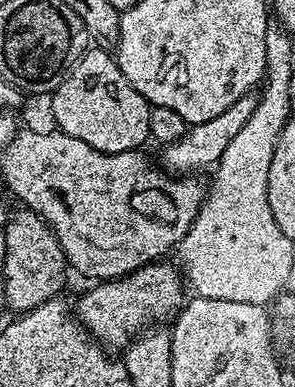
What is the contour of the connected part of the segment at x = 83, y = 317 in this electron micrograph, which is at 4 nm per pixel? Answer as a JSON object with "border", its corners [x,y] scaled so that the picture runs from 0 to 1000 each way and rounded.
{"border":[[[532,672],[420,718],[373,718],[302,736],[312,742],[275,765],[271,783],[254,783],[254,819],[356,897],[431,897],[492,853],[532,837],[580,835],[624,793],[631,729],[614,700],[586,680],[583,687],[569,672]]]}

